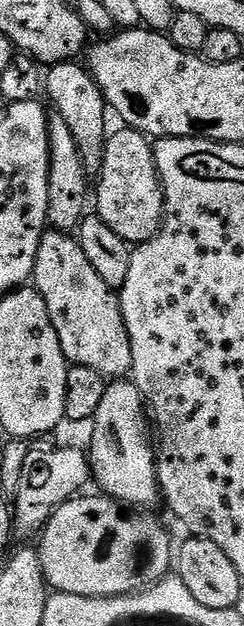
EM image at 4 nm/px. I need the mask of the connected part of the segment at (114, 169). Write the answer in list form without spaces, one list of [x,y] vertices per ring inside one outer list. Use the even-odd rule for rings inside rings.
[[[120,127],[116,134],[109,136],[104,143],[104,158],[98,174],[98,180],[94,185],[94,209],[95,212],[129,246],[135,247],[149,241],[160,229],[164,221],[164,191],[160,188],[160,176],[156,170],[156,151],[153,142],[144,133],[137,129]]]

